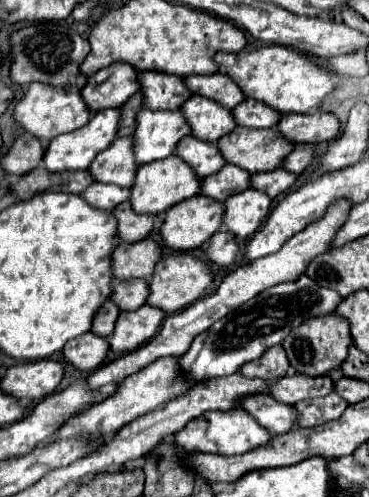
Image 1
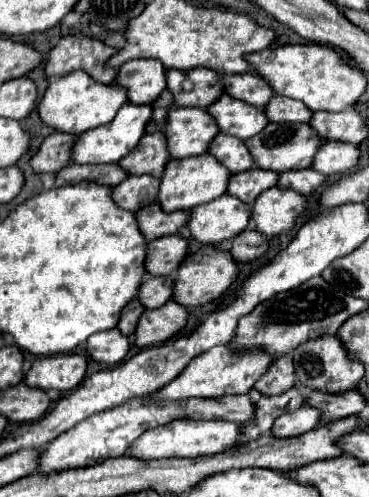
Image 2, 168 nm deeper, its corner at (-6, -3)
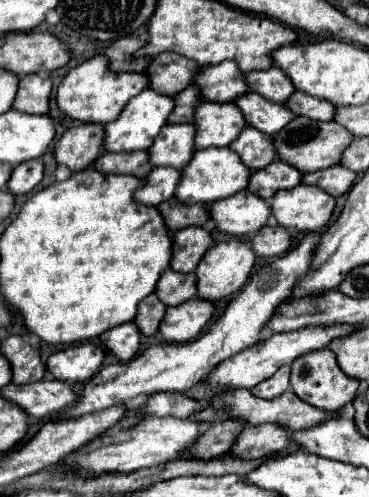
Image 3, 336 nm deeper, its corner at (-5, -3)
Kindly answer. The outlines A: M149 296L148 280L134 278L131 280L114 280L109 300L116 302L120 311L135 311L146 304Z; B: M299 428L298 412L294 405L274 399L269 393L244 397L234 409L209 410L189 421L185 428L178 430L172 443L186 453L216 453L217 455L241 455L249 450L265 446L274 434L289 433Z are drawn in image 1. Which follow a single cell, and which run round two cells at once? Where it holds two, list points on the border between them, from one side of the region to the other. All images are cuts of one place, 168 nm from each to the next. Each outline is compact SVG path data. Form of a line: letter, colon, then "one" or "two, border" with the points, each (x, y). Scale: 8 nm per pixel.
A: one
B: two, border (237, 406), (244, 408), (273, 434)

